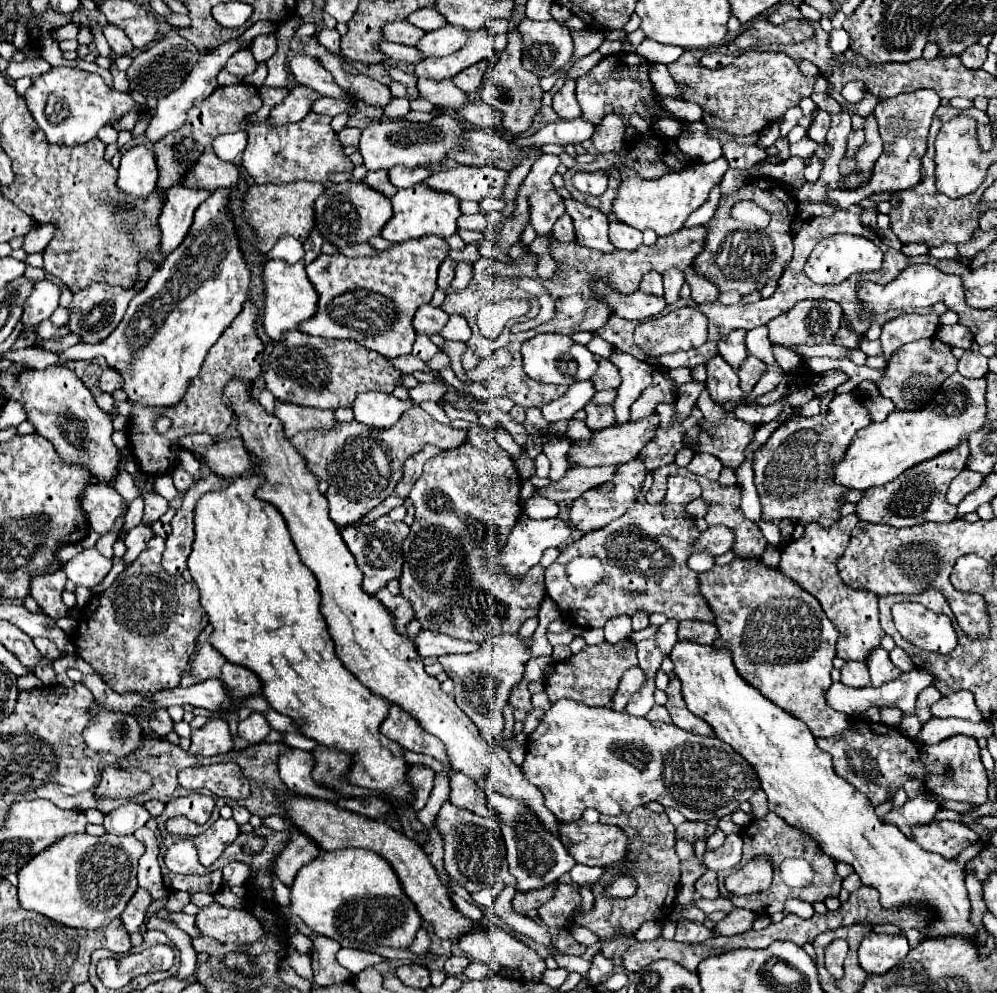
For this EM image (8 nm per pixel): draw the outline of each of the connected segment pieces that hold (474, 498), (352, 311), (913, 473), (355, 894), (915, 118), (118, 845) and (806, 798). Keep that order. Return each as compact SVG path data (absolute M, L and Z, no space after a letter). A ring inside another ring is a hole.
M481 426L467 428L467 442L455 450L447 450L425 464L421 478L415 482L409 498L415 504L415 522L403 542L403 574L401 594L411 600L415 618L423 630L435 630L461 640L485 642L499 634L517 634L527 618L537 616L545 598L545 568L533 566L523 578L511 578L499 566L487 560L487 552L499 552L509 530L521 518L521 476L511 456L495 442L493 434Z
M427 236L427 238L415 238L415 242L401 242L389 250L379 250L373 258L347 258L343 254L325 256L321 254L315 262L307 264L307 276L313 282L317 294L319 294L319 312L315 318L305 320L299 330L313 336L323 338L345 338L363 344L369 350L377 350L383 356L403 356L411 354L413 342L415 342L415 328L413 328L413 316L419 306L429 304L433 298L433 292L437 290L437 272L443 262L443 258L449 256L451 246L443 238Z
M961 442L955 450L949 450L947 454L939 454L939 458L931 458L927 462L921 462L919 466L913 466L911 470L903 472L893 482L867 490L865 496L857 504L859 518L865 522L889 524L895 528L917 526L923 522L951 522L951 520L955 520L957 506L951 506L945 500L945 494L947 494L951 480L965 468L967 456L969 456L969 446L967 446L967 442Z
M363 848L325 852L303 866L291 886L289 912L293 916L299 916L313 932L337 940L343 948L359 948L365 952L373 952L373 948L377 946L409 948L423 922L415 906L411 906L407 894L403 894L403 888L399 886L399 878L395 878L395 870L391 870L391 864L387 864L387 860L379 858L375 852Z
M915 90L915 92L903 92L899 96L881 100L875 108L875 120L879 124L879 134L883 138L883 154L877 160L873 168L871 180L859 188L859 190L829 190L829 198L835 200L837 208L849 208L851 204L857 204L861 200L871 198L873 194L895 194L901 190L907 190L915 186L921 178L921 158L927 150L927 134L931 126L931 118L935 110L939 108L939 96L935 90Z
M113 834L65 836L63 840L55 842L53 846L31 858L31 862L27 862L27 866L19 870L17 874L19 902L25 910L39 912L69 928L85 928L85 930L103 928L125 910L129 898L137 892L137 862L143 852L145 852L145 844L133 836L113 836Z
M679 640L671 650L671 660L675 666L675 676L681 680L683 688L683 700L687 708L703 718L715 732L717 738L727 742L731 748L735 748L759 774L761 788L765 790L769 798L769 810L787 820L791 826L803 830L811 838L815 838L825 854L835 858L837 862L847 862L855 868L855 872L861 876L861 882L867 886L873 886L881 894L883 906L899 906L899 904L921 904L927 902L935 912L937 920L921 930L927 938L939 938L939 936L975 936L975 928L969 924L969 896L965 888L965 876L963 876L963 864L971 860L977 850L981 848L979 842L969 846L959 854L955 860L945 860L939 854L925 852L915 840L909 840L905 834L901 834L895 826L883 824L877 816L869 800L853 790L849 782L845 782L839 774L835 774L831 766L831 754L823 752L811 730L795 716L785 712L783 708L775 706L771 700L767 700L759 690L749 686L735 670L731 660L731 650L719 650L717 646L703 646L697 642Z

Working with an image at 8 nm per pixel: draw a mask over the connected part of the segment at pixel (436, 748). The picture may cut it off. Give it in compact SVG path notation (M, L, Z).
M391 706L387 718L381 724L381 732L405 750L427 754L427 756L433 756L433 758L449 764L443 742L439 742L439 738L427 734L419 726L419 722L411 714L407 714L401 706Z

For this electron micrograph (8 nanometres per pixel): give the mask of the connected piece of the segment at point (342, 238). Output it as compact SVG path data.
M365 182L329 184L327 192L315 202L315 226L321 232L321 236L337 248L363 244L369 242L369 238L379 236L383 226L389 222L391 214L391 200L371 190Z

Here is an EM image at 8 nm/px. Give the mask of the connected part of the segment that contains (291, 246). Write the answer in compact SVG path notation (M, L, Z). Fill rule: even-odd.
M285 236L277 240L277 246L269 252L269 258L281 258L287 262L299 262L305 256L305 248L299 240L293 240L291 236Z

